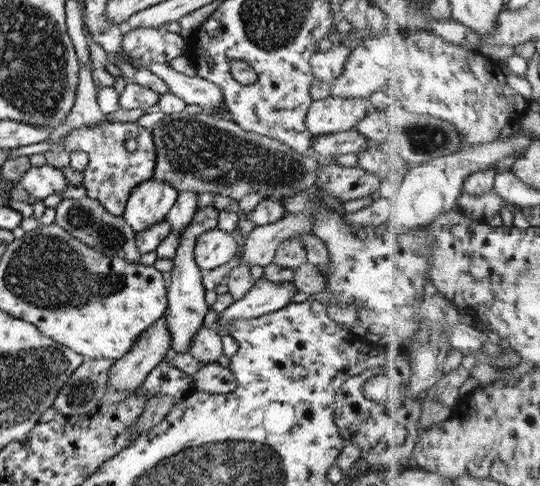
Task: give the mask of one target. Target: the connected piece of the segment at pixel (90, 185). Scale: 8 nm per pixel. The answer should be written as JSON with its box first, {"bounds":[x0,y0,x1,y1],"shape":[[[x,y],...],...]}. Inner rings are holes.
{"bounds":[61,120,156,217],"shape":[[[99,120],[93,125],[73,128],[61,141],[61,148],[67,153],[81,151],[86,154],[88,162],[81,171],[85,196],[99,202],[112,216],[121,217],[131,190],[153,176],[156,151],[152,135],[149,128],[143,129],[134,122]]]}

